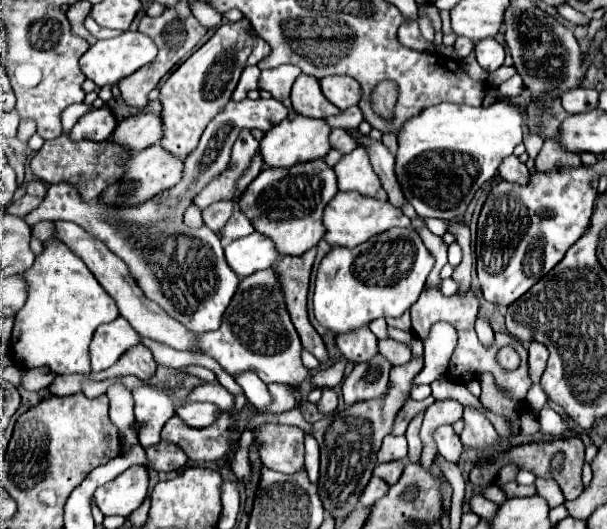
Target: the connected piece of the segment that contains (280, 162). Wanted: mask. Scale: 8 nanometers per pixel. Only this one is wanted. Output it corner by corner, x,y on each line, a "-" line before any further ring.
290,112
286,116
286,120
282,120
278,126
270,128
264,134
264,138
260,142
260,156
262,156
264,164
272,166
272,168
290,168
298,162
310,162
310,160
322,158
330,152
328,134
330,134
330,128
324,120
316,120
316,118
308,118
308,116

